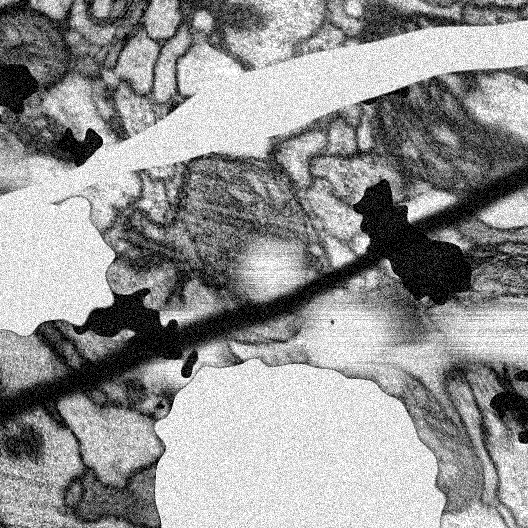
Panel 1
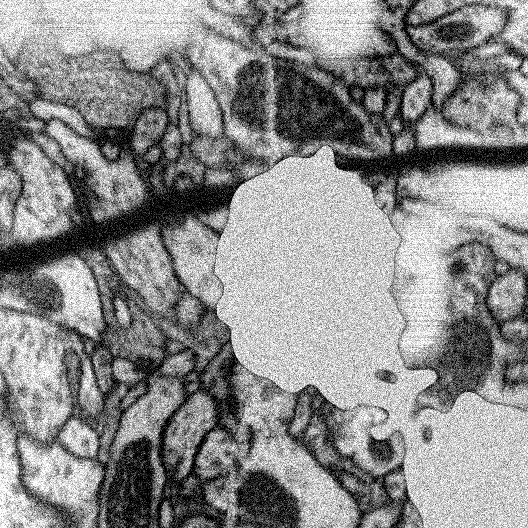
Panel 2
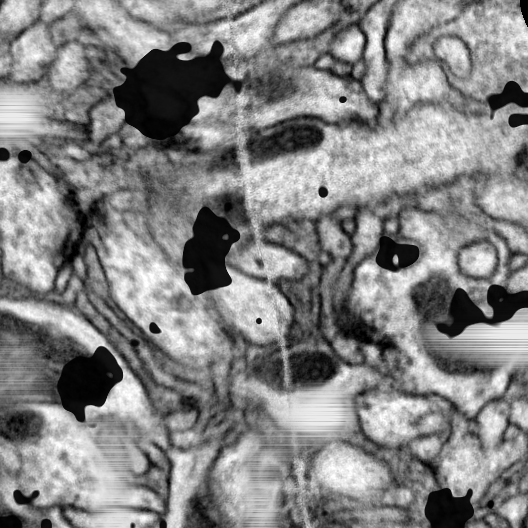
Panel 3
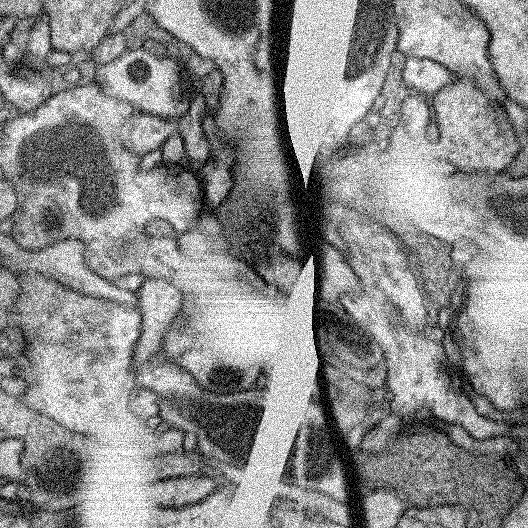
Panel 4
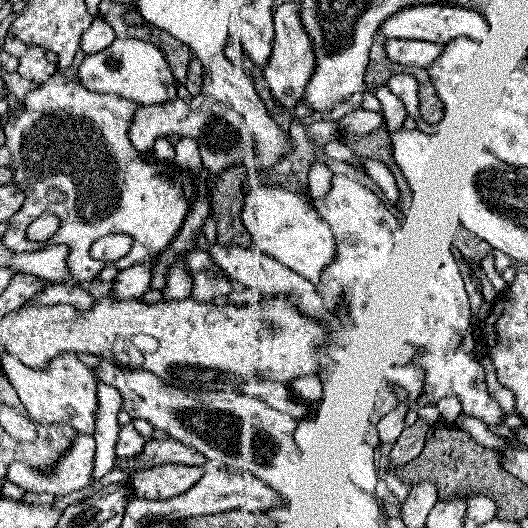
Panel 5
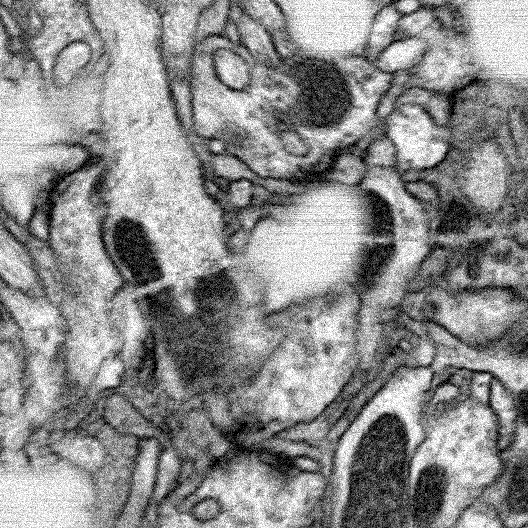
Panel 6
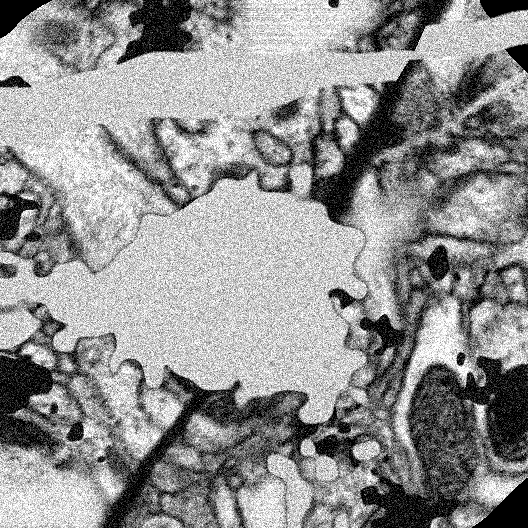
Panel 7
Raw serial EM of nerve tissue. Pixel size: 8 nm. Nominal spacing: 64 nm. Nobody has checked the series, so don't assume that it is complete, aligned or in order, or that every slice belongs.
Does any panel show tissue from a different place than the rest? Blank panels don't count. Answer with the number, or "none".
1

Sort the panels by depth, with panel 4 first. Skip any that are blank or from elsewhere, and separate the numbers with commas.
4, 2, 5, 3, 6, 7

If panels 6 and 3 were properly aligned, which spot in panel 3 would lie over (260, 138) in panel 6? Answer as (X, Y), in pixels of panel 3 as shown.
(405, 275)

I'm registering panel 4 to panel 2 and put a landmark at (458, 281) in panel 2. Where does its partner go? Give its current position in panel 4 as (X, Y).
(53, 213)

